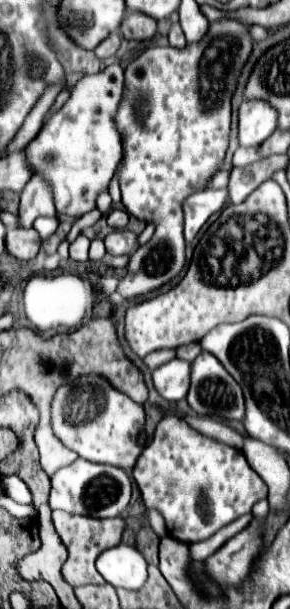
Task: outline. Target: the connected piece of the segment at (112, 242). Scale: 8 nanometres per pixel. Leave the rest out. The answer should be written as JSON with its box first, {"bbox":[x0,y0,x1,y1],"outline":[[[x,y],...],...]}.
{"bbox":[106,230,136,256],"outline":[[[114,230],[106,236],[106,252],[110,256],[120,256],[120,254],[130,254],[136,248],[136,234],[130,230]]]}

